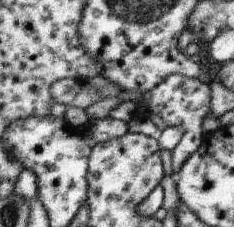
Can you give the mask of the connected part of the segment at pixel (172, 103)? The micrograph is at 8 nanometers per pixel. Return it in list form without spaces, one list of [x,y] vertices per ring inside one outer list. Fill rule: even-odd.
[[[181,74],[168,75],[159,85],[145,92],[141,99],[136,99],[135,105],[147,107],[149,111],[148,119],[151,120],[159,133],[167,127],[181,127],[183,137],[179,140],[177,147],[171,151],[172,155],[172,173],[171,179],[175,183],[179,181],[179,169],[194,151],[199,149],[200,143],[205,139],[203,134],[203,121],[209,117],[211,101],[211,86],[203,83],[199,78],[185,77]]]

